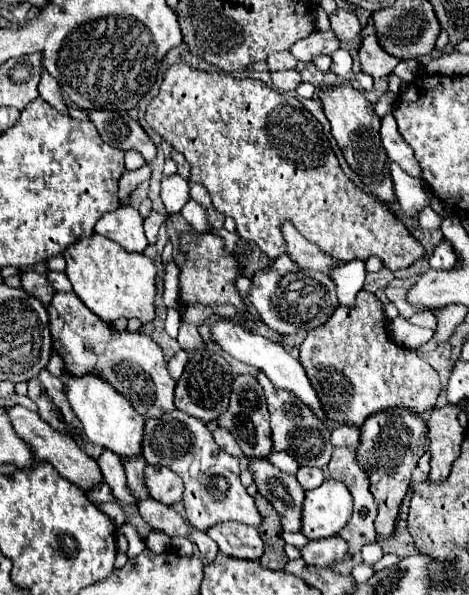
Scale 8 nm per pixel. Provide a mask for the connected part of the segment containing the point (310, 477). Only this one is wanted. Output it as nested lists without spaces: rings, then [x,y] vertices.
[[[300,468],[296,478],[298,478],[300,486],[308,492],[308,490],[318,488],[324,482],[324,472],[320,468]]]

